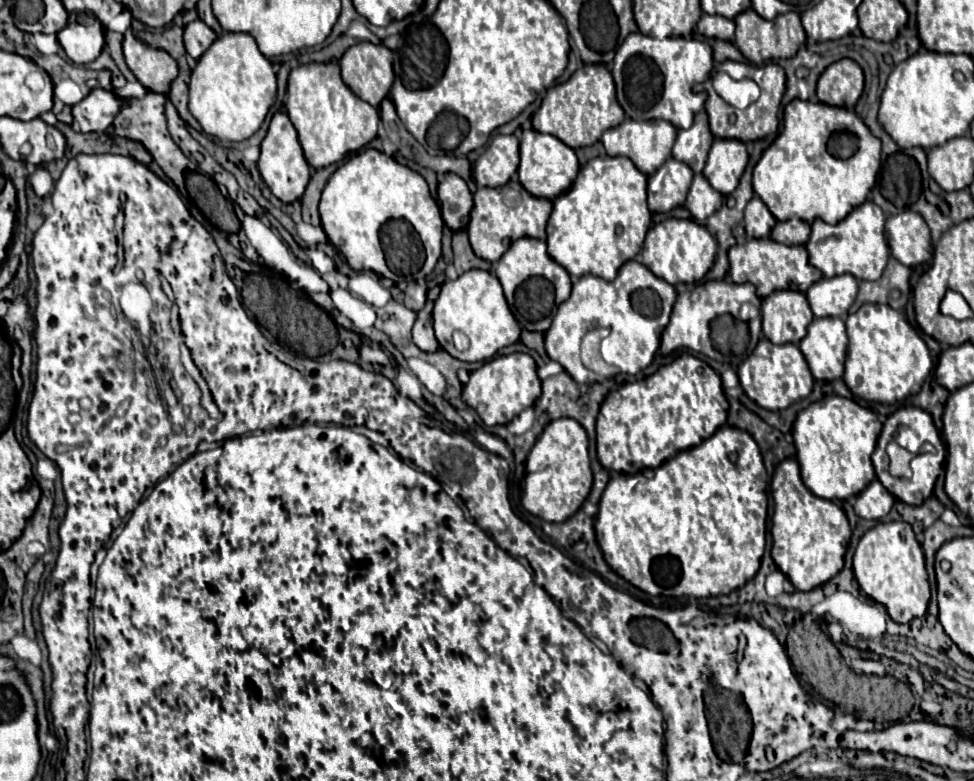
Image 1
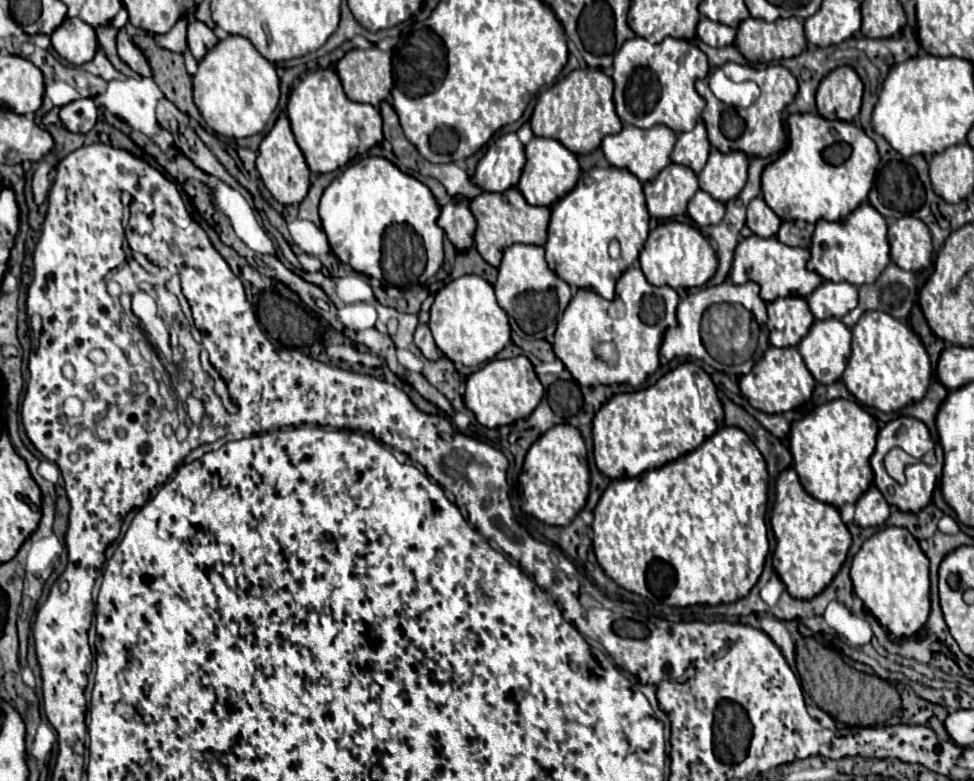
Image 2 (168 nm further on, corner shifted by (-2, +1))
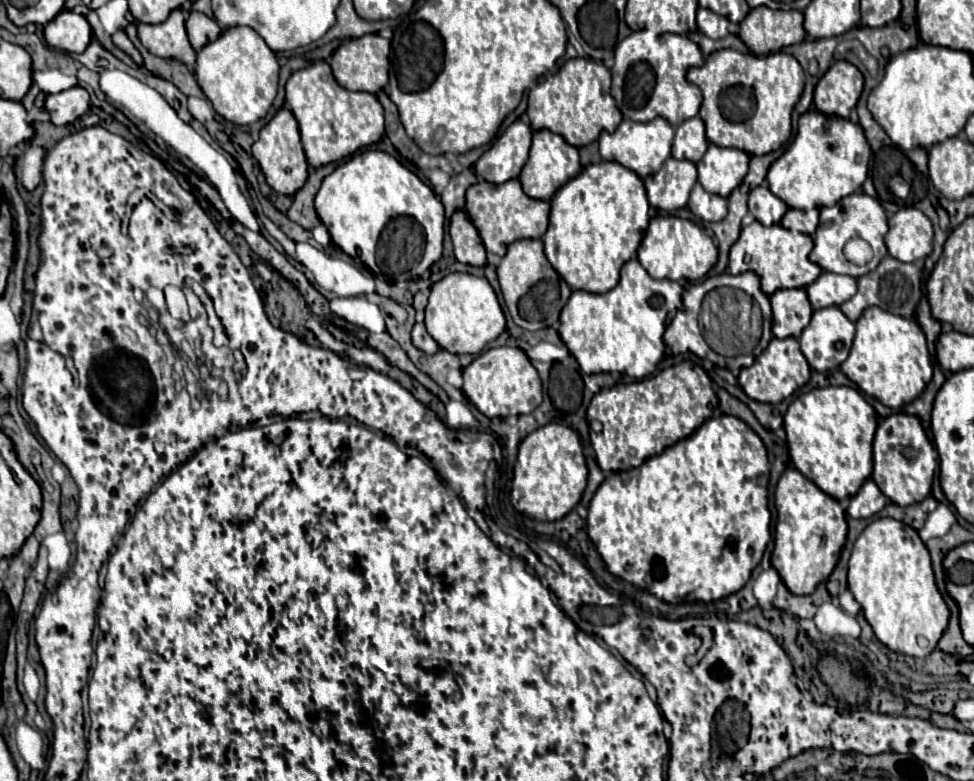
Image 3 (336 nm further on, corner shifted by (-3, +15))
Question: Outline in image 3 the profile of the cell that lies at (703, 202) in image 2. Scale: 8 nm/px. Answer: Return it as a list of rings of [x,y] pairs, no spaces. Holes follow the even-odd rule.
[[[695,183],[695,189],[691,191],[687,207],[703,221],[721,221],[727,215],[727,199],[707,193],[699,183]]]

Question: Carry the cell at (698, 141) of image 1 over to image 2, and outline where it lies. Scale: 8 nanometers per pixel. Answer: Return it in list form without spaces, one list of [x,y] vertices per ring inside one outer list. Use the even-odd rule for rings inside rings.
[[[698,121],[692,131],[678,135],[670,159],[672,163],[686,165],[694,173],[700,173],[708,161],[708,153],[710,153],[710,141],[706,135],[706,127],[702,121]]]

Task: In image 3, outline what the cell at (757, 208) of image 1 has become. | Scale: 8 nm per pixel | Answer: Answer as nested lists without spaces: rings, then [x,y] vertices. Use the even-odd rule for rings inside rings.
[[[759,185],[755,189],[751,189],[749,193],[749,211],[755,215],[755,219],[763,225],[775,225],[781,221],[783,213],[789,207],[775,197],[767,185]]]

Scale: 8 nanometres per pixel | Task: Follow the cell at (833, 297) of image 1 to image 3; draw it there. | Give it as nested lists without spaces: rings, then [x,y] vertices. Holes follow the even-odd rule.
[[[823,271],[817,281],[807,287],[807,297],[813,309],[823,309],[831,305],[843,305],[857,293],[857,279],[849,275],[837,275]]]

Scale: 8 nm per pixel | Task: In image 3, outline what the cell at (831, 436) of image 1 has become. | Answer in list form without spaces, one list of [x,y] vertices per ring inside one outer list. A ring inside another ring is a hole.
[[[823,387],[799,395],[785,413],[787,447],[795,469],[813,481],[823,493],[843,499],[859,491],[873,471],[873,435],[877,427],[875,409],[851,387]]]

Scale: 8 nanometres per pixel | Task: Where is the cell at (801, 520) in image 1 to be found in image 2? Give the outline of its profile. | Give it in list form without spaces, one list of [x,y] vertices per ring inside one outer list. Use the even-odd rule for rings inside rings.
[[[790,467],[782,471],[776,481],[776,501],[772,507],[772,529],[776,535],[774,571],[786,585],[794,599],[812,599],[822,593],[846,560],[852,541],[848,527],[842,523],[836,507],[816,501],[804,491],[796,471]]]

